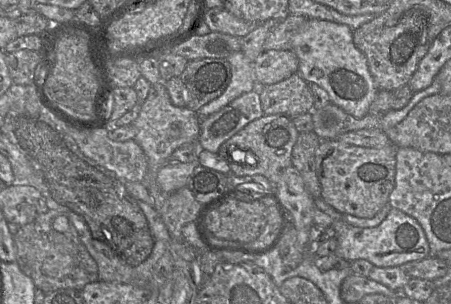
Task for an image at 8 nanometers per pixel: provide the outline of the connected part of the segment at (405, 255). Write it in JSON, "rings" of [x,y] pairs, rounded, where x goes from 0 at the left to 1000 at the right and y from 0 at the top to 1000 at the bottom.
{"rings":[[[867,684],[854,720],[834,747],[789,747],[761,717],[743,720],[734,747],[743,760],[745,819],[727,842],[698,849],[701,875],[712,891],[741,882],[749,855],[778,862],[807,852],[831,878],[880,878],[953,842],[951,803],[931,737],[911,711],[876,684]]]}

